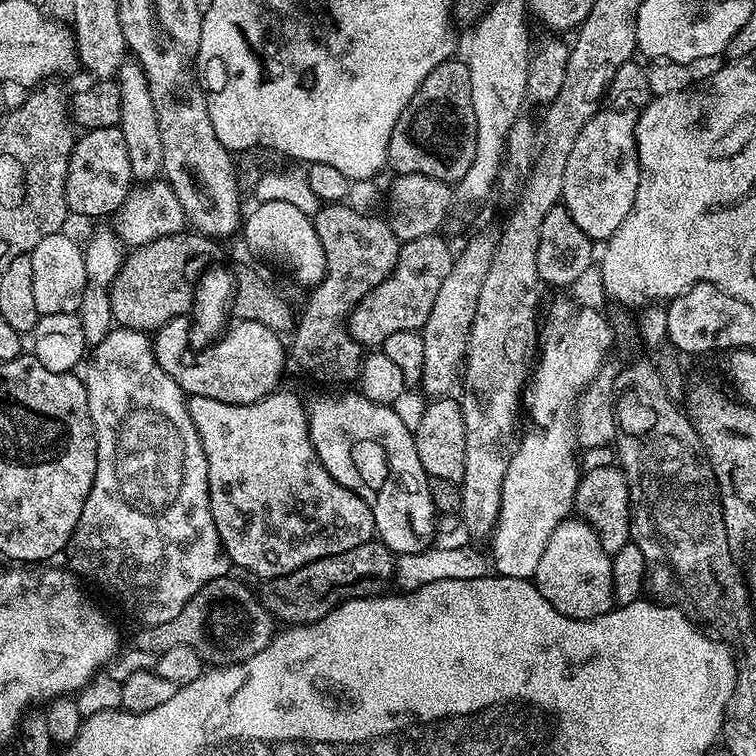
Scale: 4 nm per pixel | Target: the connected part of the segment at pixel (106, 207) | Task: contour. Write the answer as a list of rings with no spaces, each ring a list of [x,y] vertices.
[[[90,128],[77,139],[72,148],[72,157],[68,160],[66,174],[66,202],[69,213],[80,216],[108,216],[119,212],[126,202],[128,193],[132,191],[134,181],[130,170],[130,154],[126,154],[126,138],[122,138],[122,130],[115,128]]]

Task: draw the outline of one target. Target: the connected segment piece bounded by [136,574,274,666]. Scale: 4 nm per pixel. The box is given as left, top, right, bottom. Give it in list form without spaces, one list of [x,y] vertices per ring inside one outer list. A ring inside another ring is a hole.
[[[232,574],[219,576],[216,580],[206,582],[206,586],[202,586],[202,590],[198,590],[198,594],[194,594],[194,598],[186,602],[186,606],[182,606],[178,618],[170,618],[170,622],[162,622],[155,626],[141,627],[139,629],[141,632],[136,636],[137,646],[144,652],[152,652],[151,654],[165,652],[170,650],[170,646],[179,644],[190,646],[208,666],[240,664],[246,658],[254,658],[254,654],[266,650],[274,635],[274,627],[272,628],[274,617],[264,609],[259,595],[253,589],[251,592],[242,581],[235,580],[234,576]]]

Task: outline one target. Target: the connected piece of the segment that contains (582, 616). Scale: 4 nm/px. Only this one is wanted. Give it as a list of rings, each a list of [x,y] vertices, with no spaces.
[[[579,518],[564,520],[550,534],[534,577],[536,588],[562,615],[571,620],[593,620],[612,611],[612,556],[602,546],[596,529]]]

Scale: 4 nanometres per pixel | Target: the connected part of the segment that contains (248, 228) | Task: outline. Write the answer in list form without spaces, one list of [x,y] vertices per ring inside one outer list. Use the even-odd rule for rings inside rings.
[[[262,201],[255,205],[252,213],[242,220],[244,244],[260,260],[269,260],[280,268],[292,272],[292,276],[300,284],[314,286],[326,274],[325,254],[322,242],[318,242],[316,225],[313,217],[303,213],[298,205],[284,201]]]

